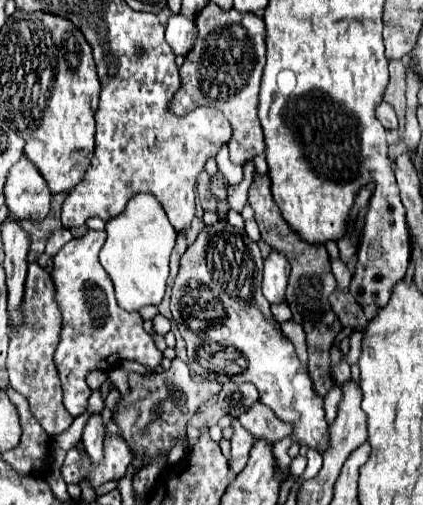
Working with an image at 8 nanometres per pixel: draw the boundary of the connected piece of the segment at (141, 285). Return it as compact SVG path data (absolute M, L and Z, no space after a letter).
M151 193L133 195L123 213L107 221L107 241L101 249L101 265L115 285L117 303L125 311L139 311L145 305L159 305L169 277L169 259L177 241L165 209Z

